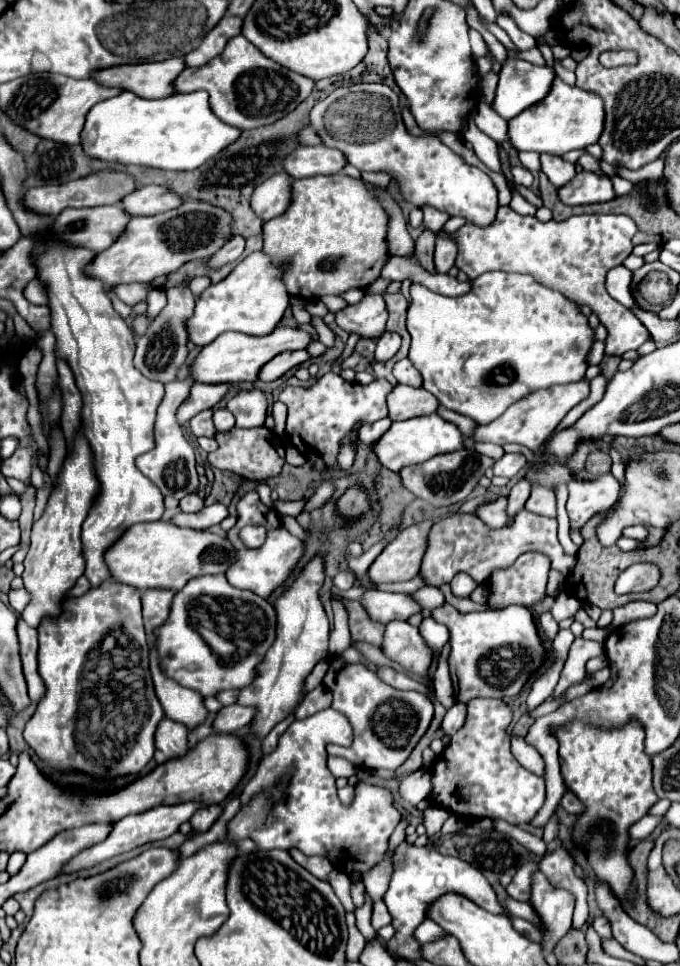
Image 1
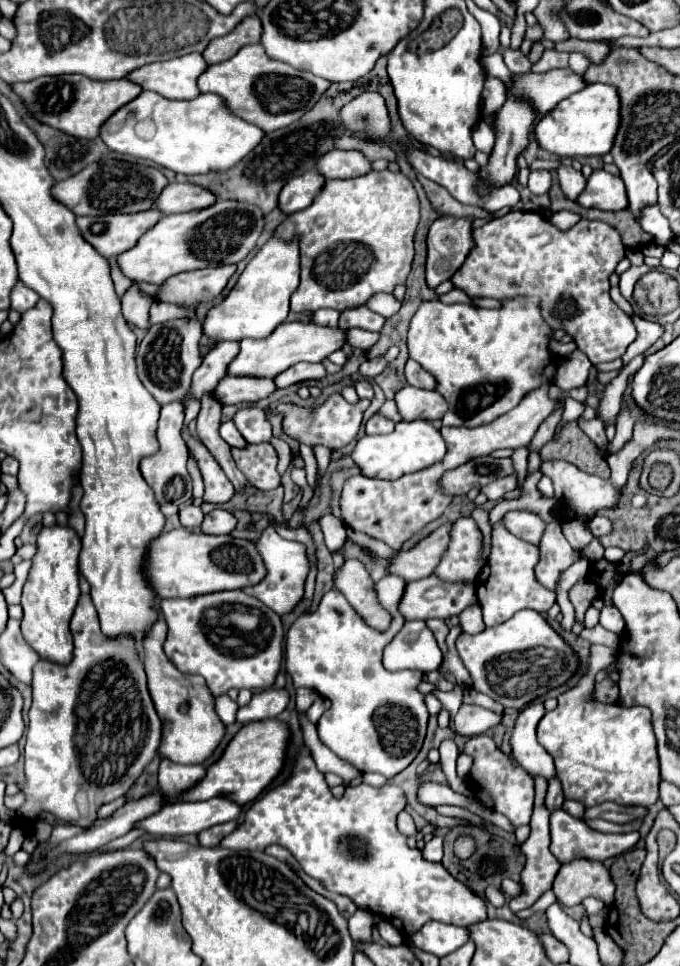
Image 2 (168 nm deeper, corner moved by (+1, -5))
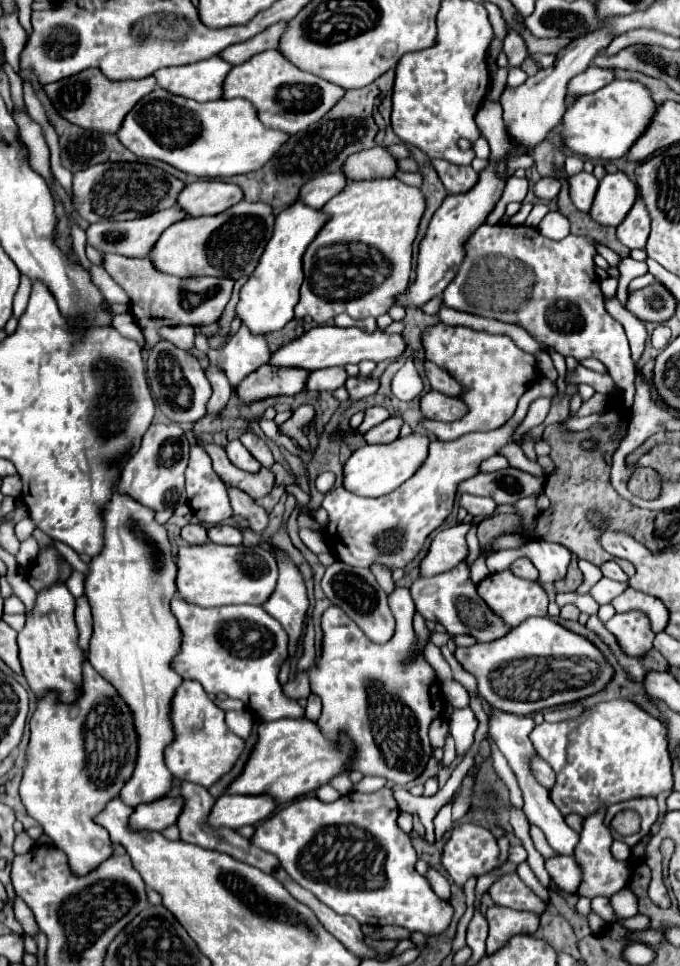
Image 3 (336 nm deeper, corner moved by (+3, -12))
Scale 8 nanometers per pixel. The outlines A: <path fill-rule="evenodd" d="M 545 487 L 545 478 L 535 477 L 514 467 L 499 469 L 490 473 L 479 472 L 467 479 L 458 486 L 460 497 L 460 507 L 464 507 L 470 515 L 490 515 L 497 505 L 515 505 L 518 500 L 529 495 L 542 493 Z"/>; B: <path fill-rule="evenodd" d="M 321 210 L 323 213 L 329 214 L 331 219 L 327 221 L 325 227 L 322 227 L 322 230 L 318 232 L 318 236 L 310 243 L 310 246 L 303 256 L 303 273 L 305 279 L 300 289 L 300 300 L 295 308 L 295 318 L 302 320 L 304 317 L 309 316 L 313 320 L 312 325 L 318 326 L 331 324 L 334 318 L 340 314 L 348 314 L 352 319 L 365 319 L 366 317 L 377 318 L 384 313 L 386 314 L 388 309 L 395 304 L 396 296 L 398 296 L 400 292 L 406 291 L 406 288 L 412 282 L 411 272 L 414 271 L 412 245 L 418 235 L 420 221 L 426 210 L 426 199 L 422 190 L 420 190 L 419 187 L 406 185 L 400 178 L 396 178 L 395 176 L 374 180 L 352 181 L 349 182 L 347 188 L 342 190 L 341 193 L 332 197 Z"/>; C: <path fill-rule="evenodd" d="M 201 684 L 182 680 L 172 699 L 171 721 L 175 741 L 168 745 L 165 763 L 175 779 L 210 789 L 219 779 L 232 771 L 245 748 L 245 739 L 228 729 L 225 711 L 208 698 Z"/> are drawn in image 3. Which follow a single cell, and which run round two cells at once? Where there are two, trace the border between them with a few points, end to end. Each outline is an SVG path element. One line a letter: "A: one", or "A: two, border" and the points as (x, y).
A: two, border (462, 494), (468, 492), (470, 494), (487, 496), (497, 504)
B: one
C: one

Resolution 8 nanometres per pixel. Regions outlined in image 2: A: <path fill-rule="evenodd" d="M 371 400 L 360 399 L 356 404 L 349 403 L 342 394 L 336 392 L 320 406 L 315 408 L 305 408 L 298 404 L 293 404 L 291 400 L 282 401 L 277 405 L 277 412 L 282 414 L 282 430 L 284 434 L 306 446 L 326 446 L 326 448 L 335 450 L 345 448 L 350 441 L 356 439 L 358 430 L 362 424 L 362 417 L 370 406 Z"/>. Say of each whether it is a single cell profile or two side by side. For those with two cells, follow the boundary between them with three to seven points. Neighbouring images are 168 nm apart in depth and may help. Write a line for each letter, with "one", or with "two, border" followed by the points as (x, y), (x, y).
A: one

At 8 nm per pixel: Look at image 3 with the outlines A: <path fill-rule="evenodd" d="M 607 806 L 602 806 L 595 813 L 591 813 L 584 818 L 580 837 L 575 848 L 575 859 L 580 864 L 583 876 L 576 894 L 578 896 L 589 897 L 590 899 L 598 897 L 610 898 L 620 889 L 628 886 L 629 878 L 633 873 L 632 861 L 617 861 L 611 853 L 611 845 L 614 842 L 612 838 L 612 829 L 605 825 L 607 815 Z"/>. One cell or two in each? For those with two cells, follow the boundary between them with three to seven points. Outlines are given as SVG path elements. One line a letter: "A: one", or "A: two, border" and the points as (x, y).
A: one

